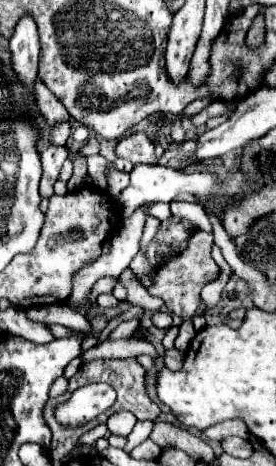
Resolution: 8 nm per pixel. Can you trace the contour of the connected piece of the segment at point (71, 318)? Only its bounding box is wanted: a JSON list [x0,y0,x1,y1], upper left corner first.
[24,303,90,333]

